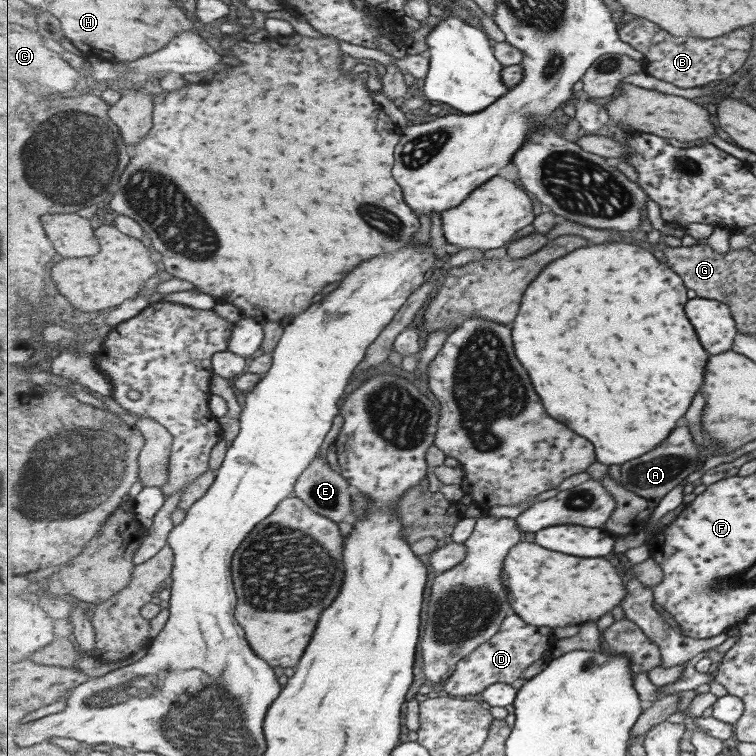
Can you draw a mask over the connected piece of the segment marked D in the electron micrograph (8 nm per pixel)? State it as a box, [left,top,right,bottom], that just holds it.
[442,614,553,696]

